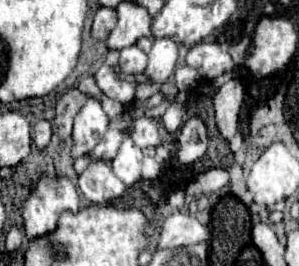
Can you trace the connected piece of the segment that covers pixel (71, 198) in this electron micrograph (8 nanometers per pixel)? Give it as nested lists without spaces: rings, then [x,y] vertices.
[[[41,174],[31,192],[27,194],[21,216],[27,238],[47,234],[57,228],[57,218],[63,210],[77,212],[79,194],[75,184],[67,176],[47,176]]]

